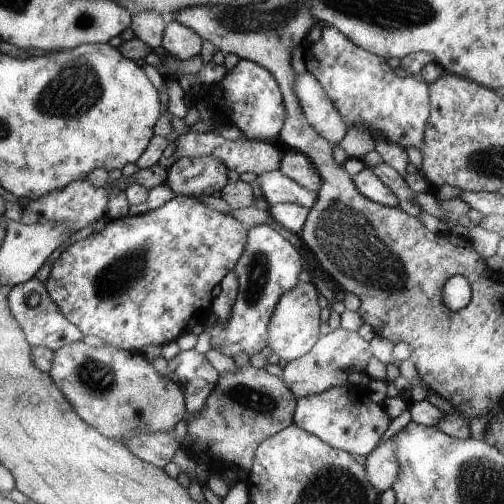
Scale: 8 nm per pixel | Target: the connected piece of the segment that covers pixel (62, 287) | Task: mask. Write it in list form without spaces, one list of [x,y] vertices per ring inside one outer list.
[[[174,195],[172,200],[163,204],[156,210],[148,211],[141,215],[127,215],[119,219],[107,218],[106,225],[100,231],[94,231],[88,237],[74,242],[68,246],[57,260],[51,264],[51,272],[48,279],[45,280],[44,286],[49,297],[58,306],[60,312],[74,326],[77,326],[84,334],[92,336],[100,336],[102,340],[106,340],[112,347],[124,349],[131,353],[138,353],[142,346],[146,344],[162,344],[166,345],[177,339],[177,336],[192,331],[195,326],[206,324],[210,318],[210,300],[212,300],[212,288],[216,284],[220,284],[220,280],[224,279],[234,267],[240,262],[240,258],[244,255],[246,246],[246,228],[243,222],[238,222],[236,218],[220,212],[212,212],[210,208],[206,208],[198,197]]]

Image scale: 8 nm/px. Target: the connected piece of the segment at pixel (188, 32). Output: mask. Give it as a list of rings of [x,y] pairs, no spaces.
[[[172,20],[165,26],[161,46],[174,59],[190,60],[201,56],[203,40],[194,29]]]

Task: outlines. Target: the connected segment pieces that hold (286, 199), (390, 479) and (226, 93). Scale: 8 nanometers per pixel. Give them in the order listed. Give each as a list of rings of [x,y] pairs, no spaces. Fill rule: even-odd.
[[[280,170],[257,175],[255,181],[269,207],[280,203],[294,203],[310,210],[314,202],[317,202],[317,193],[296,184]]]
[[[391,440],[378,445],[370,454],[367,454],[365,465],[369,483],[378,492],[388,490],[394,484],[400,470],[396,447]]]
[[[248,58],[241,59],[232,71],[227,71],[221,83],[211,88],[208,106],[217,117],[222,116],[226,124],[238,127],[246,139],[278,143],[278,134],[281,134],[280,130],[282,130],[285,122],[284,93],[281,91],[281,87],[273,73],[261,64],[258,64],[257,61],[251,61]]]

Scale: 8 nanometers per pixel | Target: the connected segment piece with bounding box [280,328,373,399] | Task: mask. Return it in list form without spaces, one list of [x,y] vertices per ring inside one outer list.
[[[334,329],[333,332],[322,335],[308,354],[288,362],[282,369],[280,377],[298,399],[318,395],[332,386],[347,385],[350,373],[365,372],[366,365],[372,357],[369,341],[364,340],[356,331]]]

